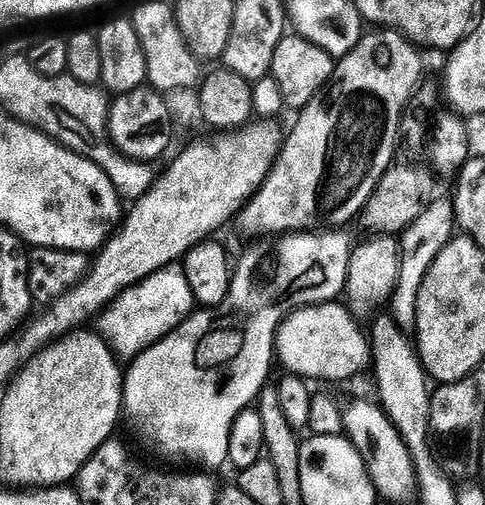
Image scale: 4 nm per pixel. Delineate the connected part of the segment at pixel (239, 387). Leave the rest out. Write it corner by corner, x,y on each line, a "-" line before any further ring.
331,230
335,232
323,232
320,236
313,231
284,235
264,260
255,252
249,253
240,264
238,261
225,302
215,308
192,312
164,340
158,340
130,361
130,370
124,377
124,410
119,427
105,442
114,456
127,456
127,464
140,464
140,432
153,447
175,460
188,460
191,463
188,465
212,470
228,463
229,434
237,414
252,407
269,384
267,375
271,372
271,360
273,364
276,359
275,338
279,325
288,313
300,306
331,302
344,295
352,245
347,245
346,238
339,233
342,231

